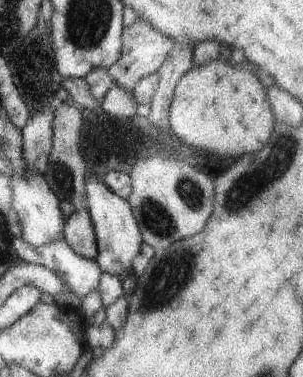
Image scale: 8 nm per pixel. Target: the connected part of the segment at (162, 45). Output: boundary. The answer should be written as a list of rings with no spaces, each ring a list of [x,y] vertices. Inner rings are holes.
[[[136,19],[132,25],[122,28],[120,34],[121,39],[121,55],[118,59],[106,68],[108,75],[112,78],[114,86],[124,88],[131,91],[134,84],[142,79],[145,75],[157,71],[158,66],[168,57],[170,49],[174,42],[164,34],[154,31],[152,27],[148,27],[144,21]]]

